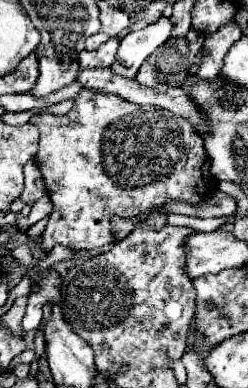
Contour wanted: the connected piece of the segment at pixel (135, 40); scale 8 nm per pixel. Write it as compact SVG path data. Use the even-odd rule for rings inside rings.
M160 17L156 23L148 25L146 29L142 31L134 31L134 33L128 33L120 47L118 47L118 53L116 53L116 59L114 63L110 65L110 69L116 73L116 75L122 75L122 77L136 77L140 65L160 47L168 41L170 37L170 31L172 31L172 23L170 19L166 17Z

